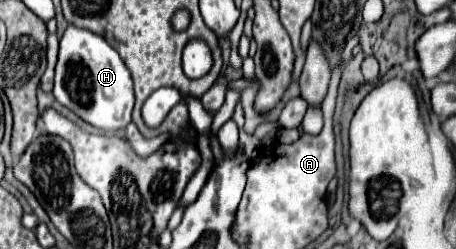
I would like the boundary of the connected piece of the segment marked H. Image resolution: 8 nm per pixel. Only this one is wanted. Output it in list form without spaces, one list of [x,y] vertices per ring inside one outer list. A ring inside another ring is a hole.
[[[68,25],[60,39],[54,97],[60,105],[74,111],[86,123],[106,133],[114,133],[126,129],[130,123],[134,107],[134,83],[120,55],[100,35]]]

